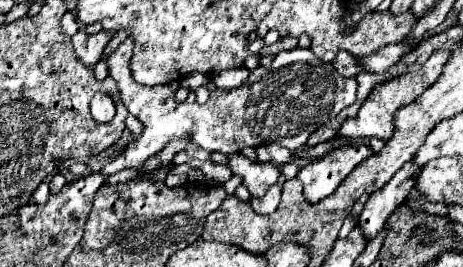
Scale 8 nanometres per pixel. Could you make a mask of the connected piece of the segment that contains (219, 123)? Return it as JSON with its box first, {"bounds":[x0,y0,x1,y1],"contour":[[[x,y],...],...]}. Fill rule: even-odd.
{"bounds":[100,40,356,175],"contour":[[[124,40],[108,58],[110,76],[116,80],[120,90],[120,100],[142,124],[142,134],[132,140],[120,156],[100,171],[111,175],[126,168],[140,168],[148,158],[158,154],[170,140],[192,134],[192,142],[208,152],[238,154],[242,148],[260,144],[280,144],[288,150],[296,150],[306,144],[310,134],[332,120],[340,110],[354,104],[356,100],[356,78],[344,78],[336,72],[332,64],[324,64],[306,48],[294,48],[276,54],[270,68],[256,68],[250,72],[248,80],[234,90],[210,92],[206,104],[196,104],[194,94],[186,102],[174,100],[174,90],[170,86],[142,86],[134,80],[128,62],[134,50],[134,40]]]}

